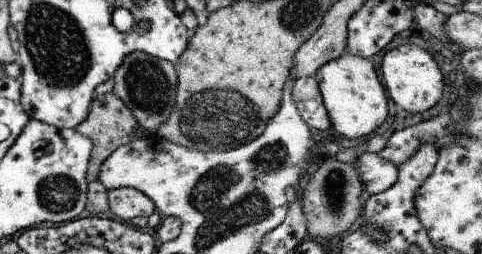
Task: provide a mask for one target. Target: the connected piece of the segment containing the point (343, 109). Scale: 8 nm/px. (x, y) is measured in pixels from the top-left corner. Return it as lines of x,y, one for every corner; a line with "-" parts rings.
345,52
339,58
324,64
315,77
332,128
349,139
366,138
381,126
388,116
387,91
378,80
372,60

